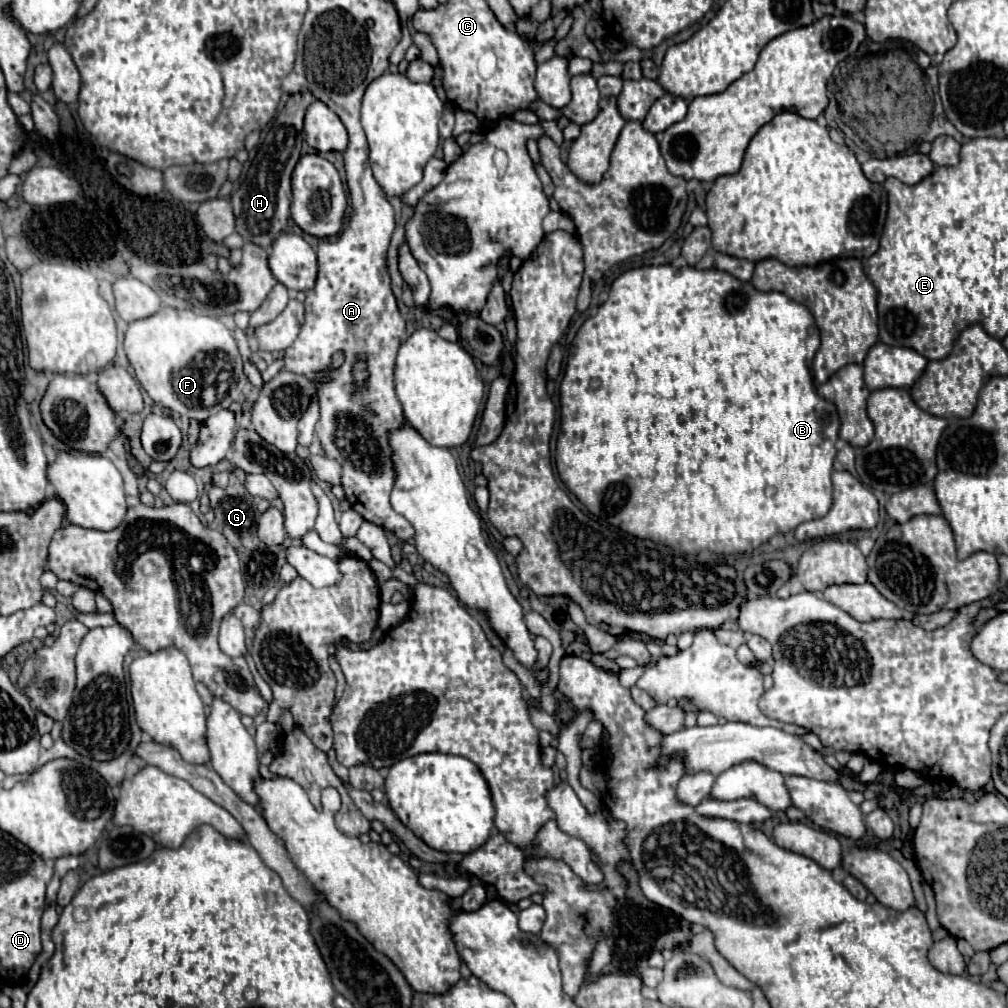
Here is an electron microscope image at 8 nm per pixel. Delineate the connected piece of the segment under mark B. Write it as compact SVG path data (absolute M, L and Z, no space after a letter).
M669 264L627 270L611 284L609 298L599 306L597 316L589 318L573 340L573 350L567 358L559 390L561 432L557 436L557 472L589 512L607 518L613 526L637 538L671 544L673 550L681 548L685 554L709 550L711 564L715 563L716 554L719 563L734 567L742 577L749 566L763 564L774 553L788 565L797 567L802 553L813 541L790 544L783 534L793 532L791 530L803 522L823 518L829 512L833 500L831 472L837 454L835 440L839 438L837 410L817 394L811 376L811 362L817 348L819 328L815 326L811 312L781 292L759 292L751 284L741 284L737 278L719 270L697 270L691 266L675 268Z

